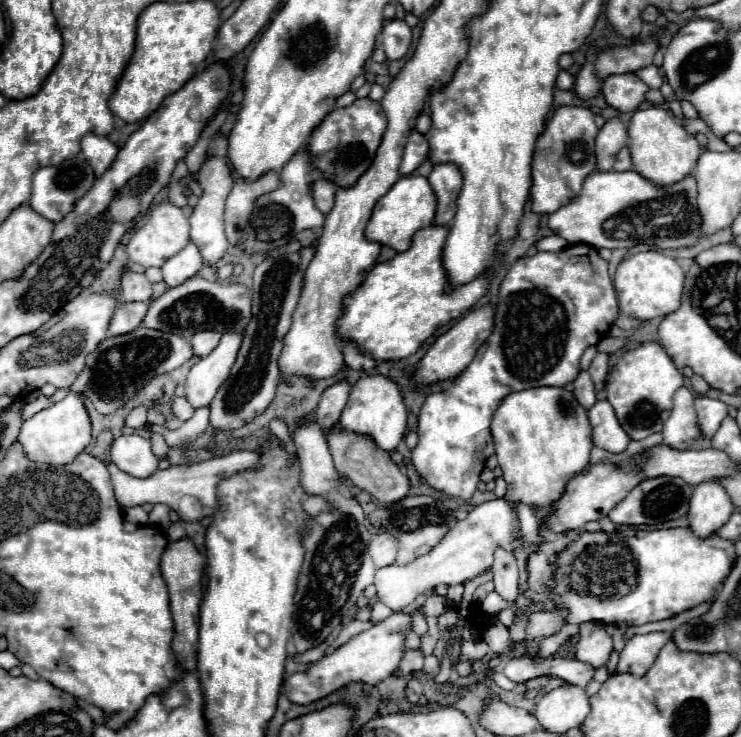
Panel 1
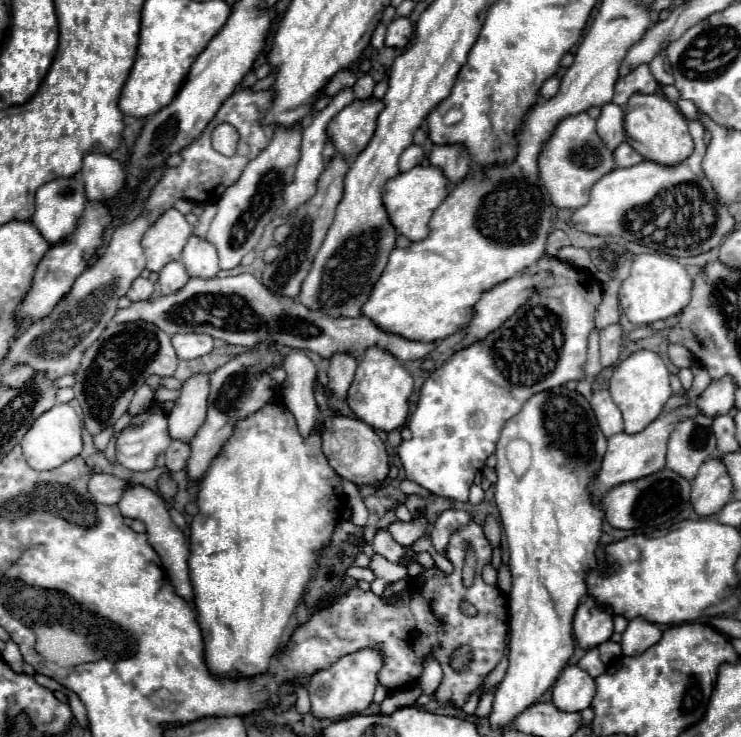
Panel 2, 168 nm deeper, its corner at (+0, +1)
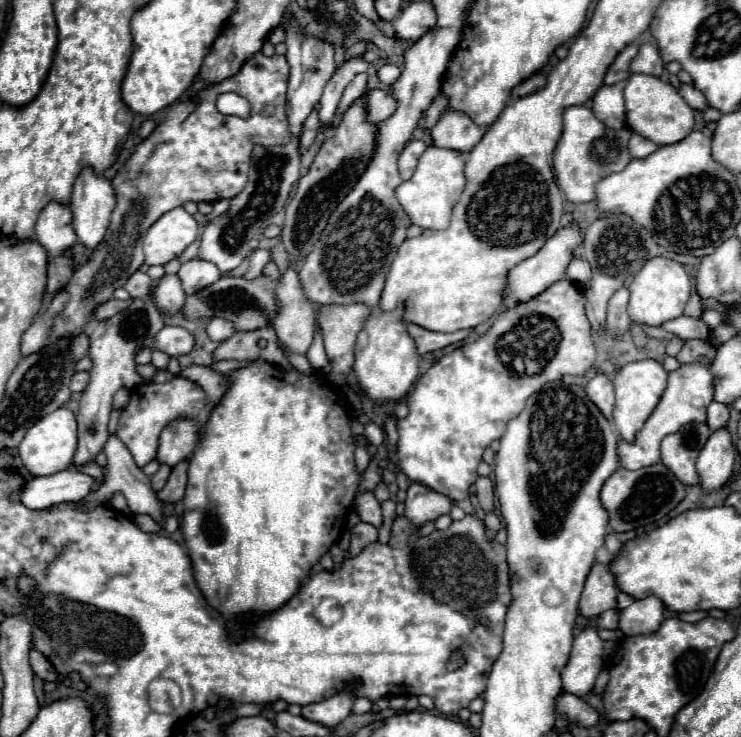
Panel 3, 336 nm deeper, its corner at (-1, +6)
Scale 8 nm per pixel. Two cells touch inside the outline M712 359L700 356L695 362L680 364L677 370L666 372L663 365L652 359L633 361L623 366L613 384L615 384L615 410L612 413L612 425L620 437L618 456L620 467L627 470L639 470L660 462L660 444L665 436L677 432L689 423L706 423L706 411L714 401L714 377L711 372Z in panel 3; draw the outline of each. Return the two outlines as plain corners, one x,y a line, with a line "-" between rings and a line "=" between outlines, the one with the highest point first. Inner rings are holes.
700,356
695,362
680,364
677,370
668,373
665,393
657,407
645,421
645,425
636,434
635,443
620,439
618,456
620,467
627,470
639,470
660,462
660,444
665,436
677,432
689,423
706,423
706,411
714,401
714,377
711,372
712,359
=
652,359
633,361
623,366
613,384
615,384
615,410
612,413
612,425
620,439
635,443
636,434
645,425
651,413
661,401
668,383
668,372
663,365

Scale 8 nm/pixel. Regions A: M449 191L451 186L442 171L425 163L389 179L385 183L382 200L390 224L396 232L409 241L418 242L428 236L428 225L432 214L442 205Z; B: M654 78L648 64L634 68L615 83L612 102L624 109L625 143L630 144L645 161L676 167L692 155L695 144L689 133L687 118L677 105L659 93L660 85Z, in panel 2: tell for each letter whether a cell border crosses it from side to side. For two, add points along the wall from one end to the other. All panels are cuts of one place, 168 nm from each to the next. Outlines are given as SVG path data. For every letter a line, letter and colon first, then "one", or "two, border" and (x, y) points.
A: one
B: two, border (658, 92), (634, 94), (622, 106)

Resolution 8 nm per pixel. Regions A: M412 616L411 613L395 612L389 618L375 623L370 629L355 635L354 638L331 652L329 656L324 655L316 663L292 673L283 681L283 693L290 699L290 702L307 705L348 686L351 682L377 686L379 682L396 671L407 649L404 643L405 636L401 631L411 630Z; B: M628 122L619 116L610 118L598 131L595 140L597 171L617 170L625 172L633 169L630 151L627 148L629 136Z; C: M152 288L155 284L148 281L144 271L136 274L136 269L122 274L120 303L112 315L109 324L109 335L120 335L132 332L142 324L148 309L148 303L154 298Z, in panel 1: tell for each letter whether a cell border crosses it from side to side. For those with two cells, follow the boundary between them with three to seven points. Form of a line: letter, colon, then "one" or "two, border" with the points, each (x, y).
A: one
B: two, border (626, 147), (624, 146), (615, 155), (613, 168)
C: two, border (120, 302), (123, 300), (140, 300), (147, 303)

